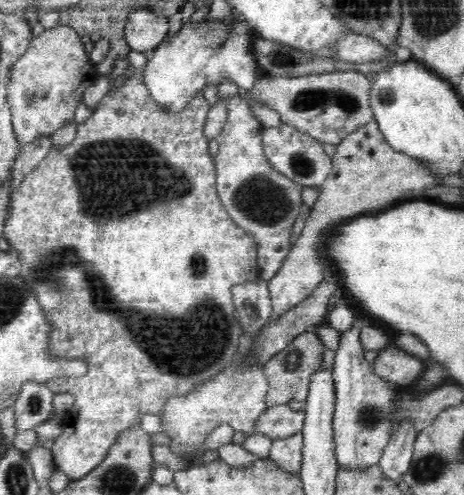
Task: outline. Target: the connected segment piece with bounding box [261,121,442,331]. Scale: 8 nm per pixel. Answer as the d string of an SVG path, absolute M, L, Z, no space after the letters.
M375 121L353 131L337 144L331 159L331 172L319 187L320 194L312 207L313 211L305 221L301 221L303 225L297 229L290 254L282 268L267 281L272 312L262 331L272 326L284 312L306 300L324 280L328 265L325 260L320 260L317 246L320 245L321 233L330 224L336 225L338 221L350 220L352 216L362 216L364 212L378 212L380 208L390 207L391 203L408 200L408 196L423 194L426 188L442 182L422 157L408 156L392 148Z

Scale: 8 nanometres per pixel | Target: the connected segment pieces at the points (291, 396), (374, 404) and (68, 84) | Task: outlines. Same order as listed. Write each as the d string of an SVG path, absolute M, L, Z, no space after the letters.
M310 329L297 334L287 347L271 356L263 368L265 380L268 382L267 406L286 405L290 400L304 401L310 390L312 376L322 370L324 354L326 354L324 345L316 333Z
M359 316L349 329L346 329L341 336L339 347L334 352L333 361L333 377L335 410L333 414L333 446L335 447L336 460L342 471L366 471L379 464L379 460L389 443L391 436L389 435L389 418L388 406L392 401L393 383L376 376L371 371L371 366L364 359L364 347L360 342L360 330L366 321L363 316Z
M57 25L55 28L46 29L31 40L26 53L14 64L7 86L7 101L11 110L13 130L20 148L28 142L34 142L40 136L52 136L64 124L76 124L74 110L82 101L86 88L96 82L98 74L95 73L94 66L95 64L90 61L90 56L86 55L80 36L71 27Z

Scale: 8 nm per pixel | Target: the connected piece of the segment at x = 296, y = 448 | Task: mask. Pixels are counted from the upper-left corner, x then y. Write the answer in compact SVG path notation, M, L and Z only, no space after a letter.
M301 432L272 441L269 460L282 473L301 474L303 462L303 436Z

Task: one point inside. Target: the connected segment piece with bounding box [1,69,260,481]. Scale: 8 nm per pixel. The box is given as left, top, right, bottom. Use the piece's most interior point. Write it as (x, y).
(139, 283)

